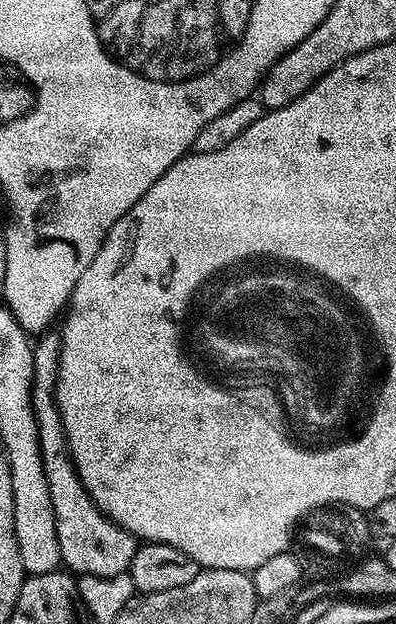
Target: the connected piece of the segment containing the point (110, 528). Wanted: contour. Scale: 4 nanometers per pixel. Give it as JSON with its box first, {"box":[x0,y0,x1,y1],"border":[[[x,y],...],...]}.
{"box":[31,332,140,576],"border":[[[43,332],[37,335],[36,341],[33,343],[34,386],[31,396],[32,404],[34,405],[36,428],[39,429],[39,448],[41,459],[44,462],[45,479],[48,480],[48,490],[52,496],[52,508],[55,509],[56,536],[59,538],[60,556],[65,569],[78,576],[83,574],[91,574],[92,576],[125,574],[128,570],[128,560],[137,552],[140,542],[127,530],[117,526],[104,512],[100,512],[98,505],[86,495],[84,484],[76,472],[74,461],[70,458],[70,449],[66,443],[64,424],[60,420],[60,412],[54,399],[54,385],[58,375],[61,347],[62,339],[57,333]]]}

